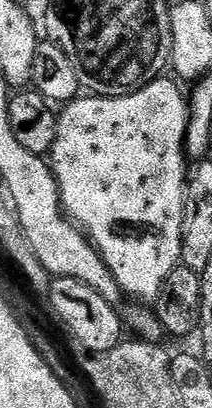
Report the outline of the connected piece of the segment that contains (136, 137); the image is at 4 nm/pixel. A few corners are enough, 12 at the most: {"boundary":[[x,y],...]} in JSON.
{"boundary":[[189,102],[58,111],[63,213],[128,299],[183,256]]}

